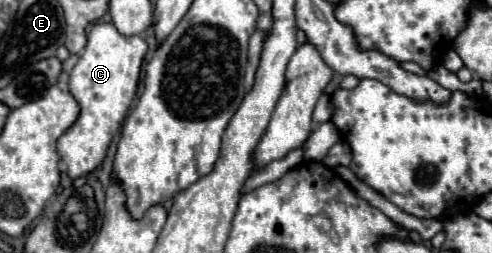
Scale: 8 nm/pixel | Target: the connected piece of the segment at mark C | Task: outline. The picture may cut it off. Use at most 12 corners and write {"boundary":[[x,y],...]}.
{"boundary":[[96,23],[70,73],[80,117],[58,139],[76,179],[106,157],[148,45]]}

